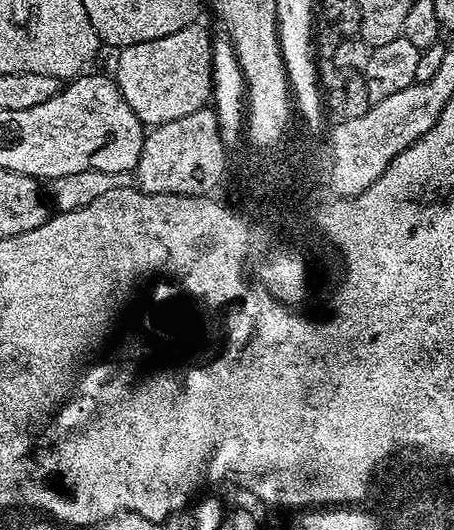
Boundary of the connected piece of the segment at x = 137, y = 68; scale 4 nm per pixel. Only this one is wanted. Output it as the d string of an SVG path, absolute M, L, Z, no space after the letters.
M194 24L179 28L179 32L159 40L124 47L118 53L121 55L117 58L115 73L117 87L142 124L149 128L167 124L210 105L213 97L212 40L209 30L205 31L201 24Z

